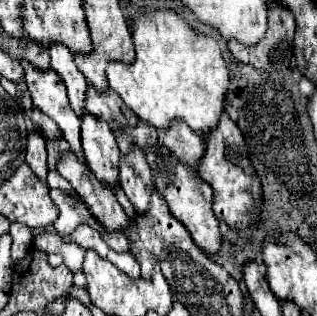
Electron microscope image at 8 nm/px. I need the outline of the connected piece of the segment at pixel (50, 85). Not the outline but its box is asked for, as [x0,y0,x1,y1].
[20,59,84,159]

